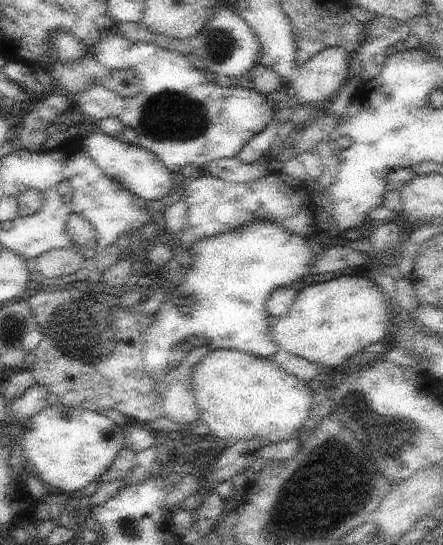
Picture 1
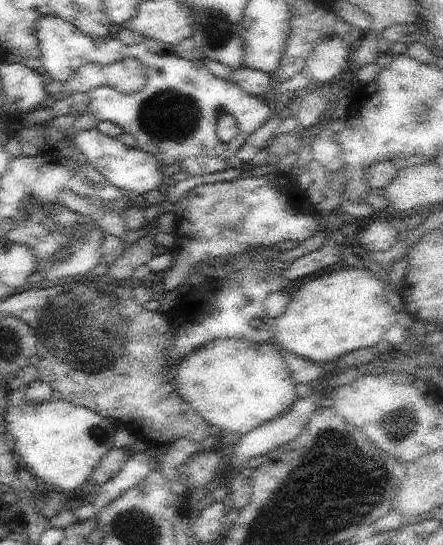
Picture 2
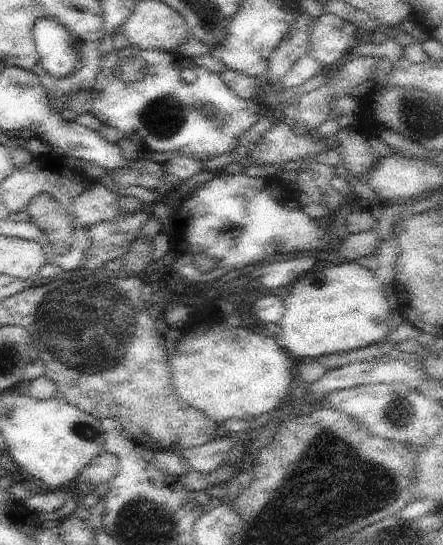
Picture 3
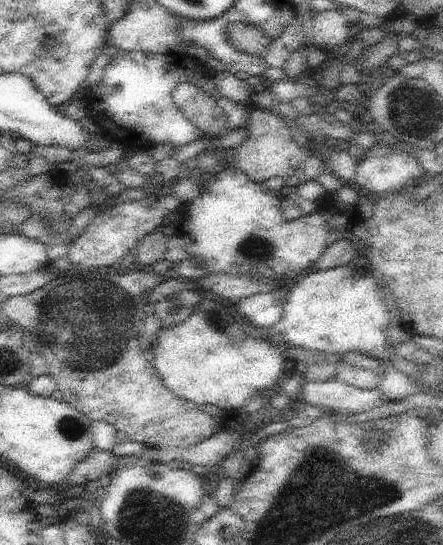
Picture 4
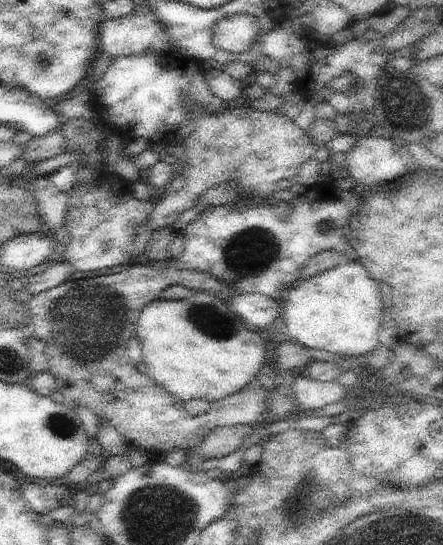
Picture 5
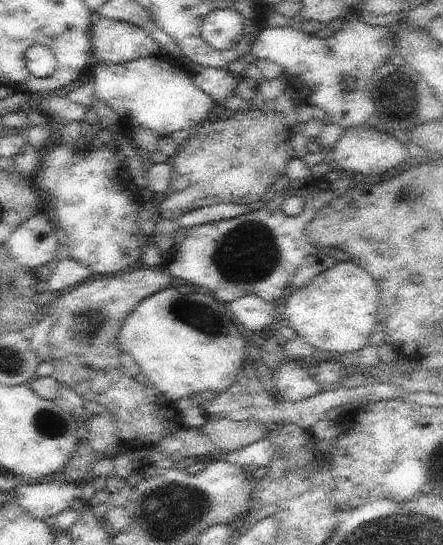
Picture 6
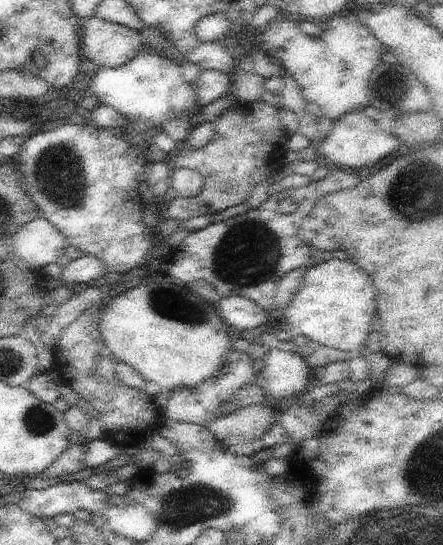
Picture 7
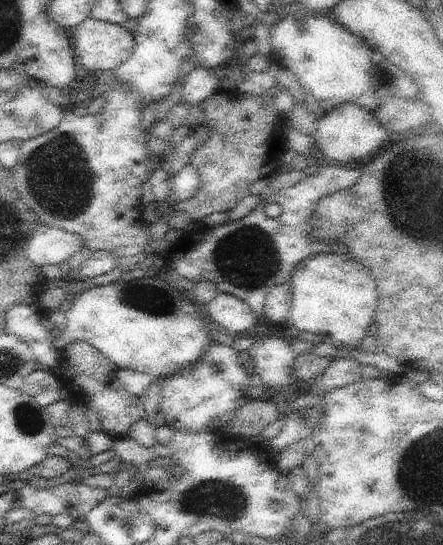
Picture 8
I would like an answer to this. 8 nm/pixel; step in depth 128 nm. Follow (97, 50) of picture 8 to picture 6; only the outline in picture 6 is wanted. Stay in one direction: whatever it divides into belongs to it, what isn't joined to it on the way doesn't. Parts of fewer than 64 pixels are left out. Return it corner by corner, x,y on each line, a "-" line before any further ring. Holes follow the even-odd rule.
105,17
94,18
90,43
94,62
105,64
159,54
159,45
142,28

